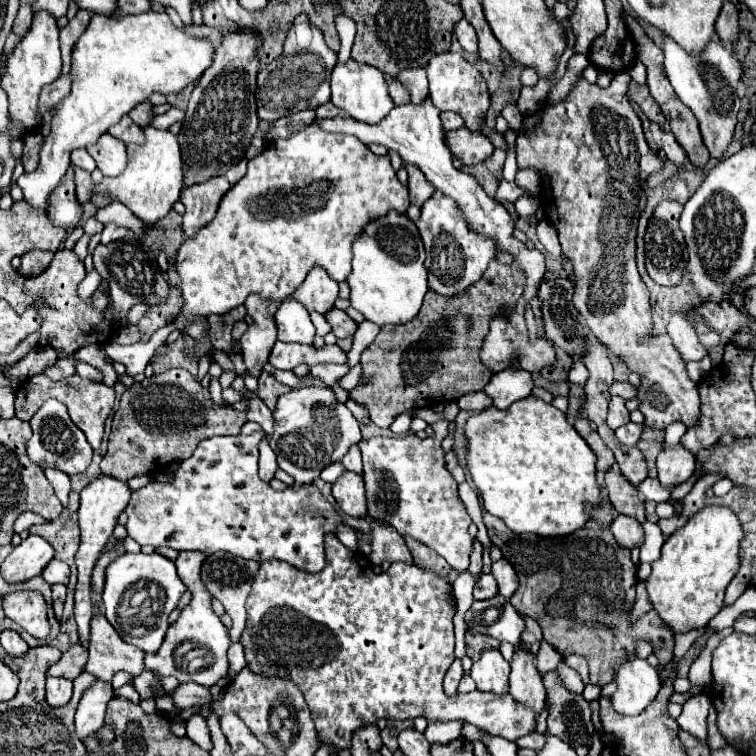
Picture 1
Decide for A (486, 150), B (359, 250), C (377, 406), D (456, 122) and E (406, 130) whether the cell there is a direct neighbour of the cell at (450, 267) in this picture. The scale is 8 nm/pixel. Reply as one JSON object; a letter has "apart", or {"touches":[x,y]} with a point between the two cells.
{"A":"apart","B":{"touches":[425,254]},"C":{"touches":[466,288]},"D":"apart","E":{"touches":[465,221]}}

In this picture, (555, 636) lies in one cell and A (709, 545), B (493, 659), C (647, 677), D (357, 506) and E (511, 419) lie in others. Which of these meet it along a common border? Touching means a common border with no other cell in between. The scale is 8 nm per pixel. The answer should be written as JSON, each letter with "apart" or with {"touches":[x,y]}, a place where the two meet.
{"A":{"touches":[663,620]},"B":"apart","C":{"touches":[621,662]},"D":"apart","E":{"touches":[530,532]}}

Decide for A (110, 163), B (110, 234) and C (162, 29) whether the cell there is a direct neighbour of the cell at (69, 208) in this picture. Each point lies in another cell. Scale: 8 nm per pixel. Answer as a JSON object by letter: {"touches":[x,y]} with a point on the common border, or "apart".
{"A":"apart","B":"apart","C":{"touches":[56,188]}}

